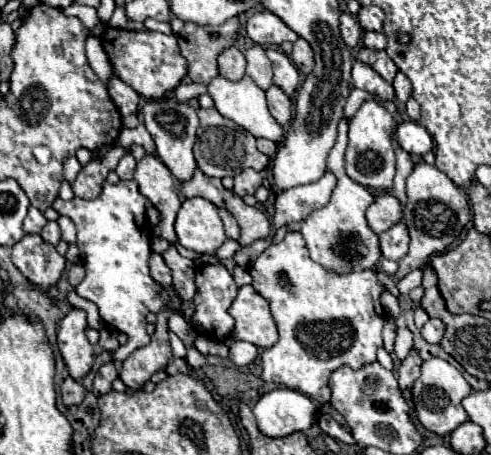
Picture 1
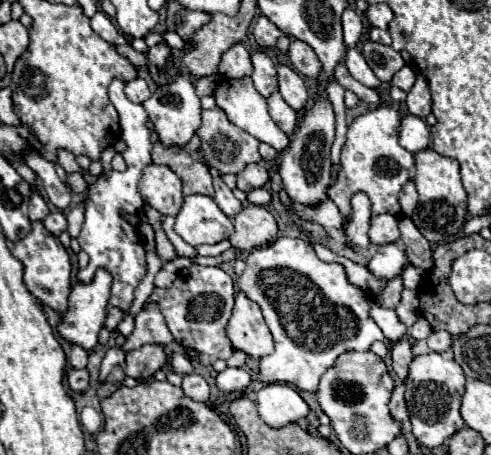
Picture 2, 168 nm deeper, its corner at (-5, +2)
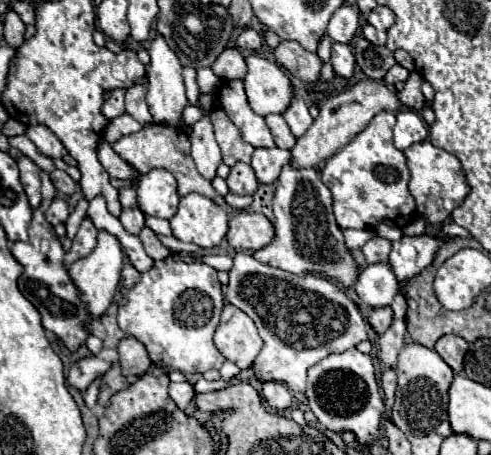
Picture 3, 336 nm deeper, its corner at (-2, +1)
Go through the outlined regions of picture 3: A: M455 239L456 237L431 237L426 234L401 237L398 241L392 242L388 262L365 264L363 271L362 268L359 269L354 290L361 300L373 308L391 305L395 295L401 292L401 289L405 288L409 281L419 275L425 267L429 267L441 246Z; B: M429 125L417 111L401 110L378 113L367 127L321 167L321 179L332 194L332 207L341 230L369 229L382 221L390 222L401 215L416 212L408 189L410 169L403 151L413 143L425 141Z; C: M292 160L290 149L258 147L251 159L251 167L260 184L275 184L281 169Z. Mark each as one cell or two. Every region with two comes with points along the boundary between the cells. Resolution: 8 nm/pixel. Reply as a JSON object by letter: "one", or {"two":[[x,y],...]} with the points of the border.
{"A":{"two":[[388,261],[393,267],[397,284],[401,288]]},"B":{"two":[[396,112],[395,124],[392,128],[392,142],[402,151]]},"C":"one"}

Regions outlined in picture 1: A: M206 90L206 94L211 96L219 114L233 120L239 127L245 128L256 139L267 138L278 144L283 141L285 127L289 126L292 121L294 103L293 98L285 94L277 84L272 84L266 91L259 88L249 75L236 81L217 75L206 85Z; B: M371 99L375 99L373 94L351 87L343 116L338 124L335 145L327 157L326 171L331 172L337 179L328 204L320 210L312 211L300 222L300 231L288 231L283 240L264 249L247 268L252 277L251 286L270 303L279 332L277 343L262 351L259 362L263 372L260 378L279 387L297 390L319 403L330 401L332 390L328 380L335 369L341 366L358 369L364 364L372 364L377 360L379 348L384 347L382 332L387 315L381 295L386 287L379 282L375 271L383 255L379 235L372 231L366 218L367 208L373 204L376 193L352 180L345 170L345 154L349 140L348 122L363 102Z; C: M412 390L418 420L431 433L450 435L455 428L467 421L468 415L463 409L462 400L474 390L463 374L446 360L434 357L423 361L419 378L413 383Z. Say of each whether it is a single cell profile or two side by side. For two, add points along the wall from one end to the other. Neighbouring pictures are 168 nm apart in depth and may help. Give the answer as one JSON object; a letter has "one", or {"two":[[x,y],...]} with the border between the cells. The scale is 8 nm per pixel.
{"A":{"two":[[266,91],[265,98],[268,111],[280,124],[285,126]]},"B":{"two":[[300,230],[309,256],[330,272],[342,275],[349,271],[374,270]]},"C":"one"}

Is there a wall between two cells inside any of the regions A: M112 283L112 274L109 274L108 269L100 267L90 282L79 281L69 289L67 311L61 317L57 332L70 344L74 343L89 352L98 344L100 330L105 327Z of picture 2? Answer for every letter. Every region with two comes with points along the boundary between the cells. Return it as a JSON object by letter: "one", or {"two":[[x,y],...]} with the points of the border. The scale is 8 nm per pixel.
{"A":"one"}

